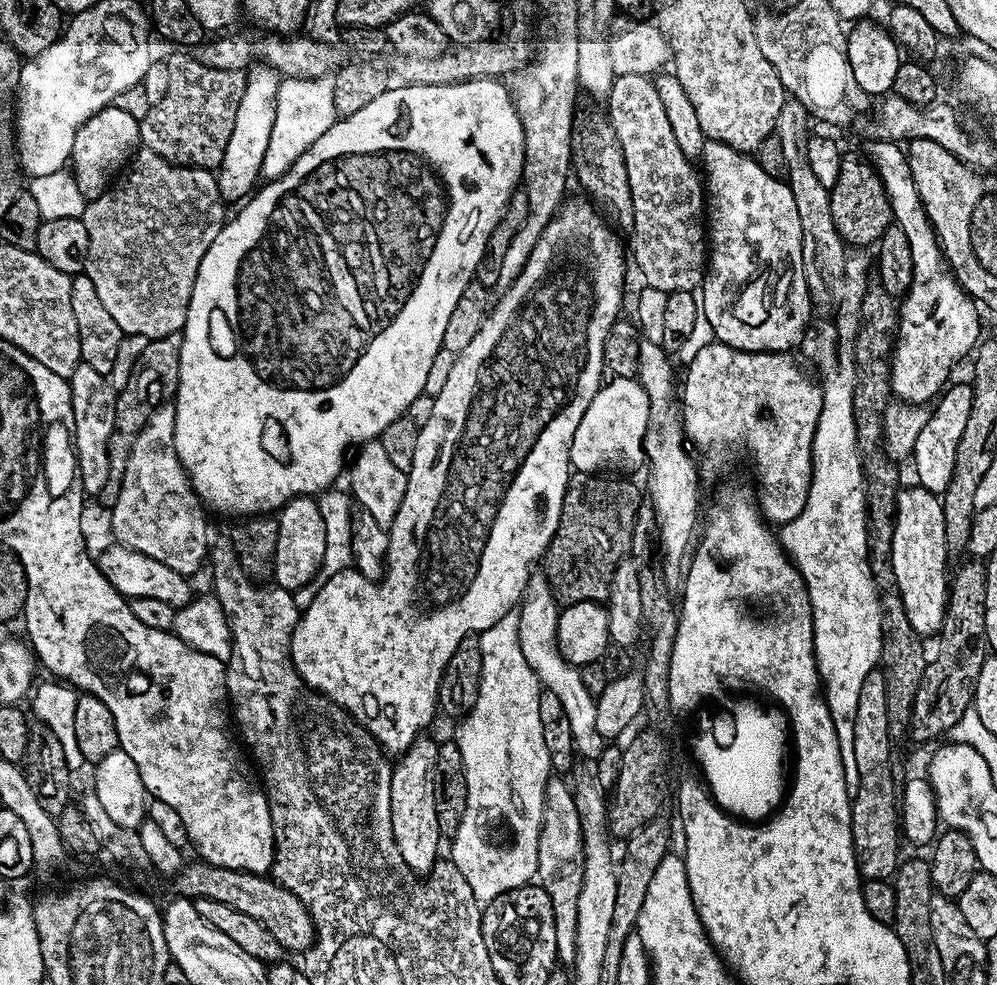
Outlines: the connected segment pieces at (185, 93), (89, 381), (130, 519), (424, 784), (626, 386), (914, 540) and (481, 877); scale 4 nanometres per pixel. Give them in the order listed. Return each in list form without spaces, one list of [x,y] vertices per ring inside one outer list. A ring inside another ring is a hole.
[[[191,51],[173,52],[176,53],[166,60],[170,70],[170,86],[166,89],[162,102],[153,104],[150,114],[139,120],[140,143],[172,164],[182,164],[186,168],[219,169],[226,154],[226,146],[230,142],[230,134],[234,134],[234,122],[238,118],[238,106],[242,102],[248,77],[238,70],[218,70],[206,66]]]
[[[84,363],[76,367],[68,385],[72,395],[72,439],[76,449],[78,484],[89,497],[96,498],[109,474],[108,443],[114,430],[116,392],[111,388],[109,377],[98,374],[98,370],[90,370]]]
[[[169,402],[167,404],[159,404],[158,407],[150,414],[150,418],[146,418],[146,424],[142,426],[140,433],[134,438],[134,444],[130,446],[128,454],[128,461],[126,468],[122,474],[122,482],[118,490],[118,498],[114,502],[114,506],[110,510],[112,516],[112,532],[114,535],[115,543],[125,544],[130,550],[138,550],[142,554],[146,554],[150,558],[154,558],[158,562],[162,562],[162,566],[170,566],[170,570],[174,570],[178,574],[187,576],[189,578],[195,577],[194,574],[200,568],[200,563],[205,563],[206,557],[210,552],[210,531],[208,532],[208,520],[204,517],[206,513],[205,507],[202,505],[200,498],[192,489],[192,481],[188,479],[188,472],[182,466],[182,462],[176,453],[174,446],[174,426],[176,425],[176,406],[175,403]]]
[[[428,734],[417,736],[408,749],[399,753],[397,760],[400,761],[395,761],[390,782],[392,842],[400,851],[401,865],[421,874],[431,872],[441,855],[442,837],[438,826],[438,813],[434,811],[434,758],[437,756],[437,741],[431,740]]]
[[[613,377],[596,392],[590,406],[586,408],[579,422],[574,438],[571,440],[569,465],[577,472],[604,472],[612,470],[634,470],[645,463],[643,443],[645,430],[648,429],[649,396],[639,381],[634,378]]]
[[[919,486],[901,487],[896,495],[896,521],[894,522],[894,546],[892,565],[894,578],[898,578],[898,590],[902,594],[902,606],[906,606],[906,618],[921,638],[935,637],[944,625],[944,607],[948,604],[950,567],[948,568],[948,543],[944,505],[937,493]]]
[[[515,611],[506,613],[494,626],[479,633],[482,650],[482,682],[478,702],[474,702],[467,716],[459,721],[460,733],[454,736],[456,744],[462,750],[462,766],[466,778],[468,801],[462,814],[458,830],[450,838],[452,852],[450,858],[454,866],[474,890],[476,903],[489,904],[498,894],[514,890],[529,883],[536,875],[538,866],[538,834],[542,830],[542,810],[544,809],[544,791],[548,777],[553,771],[550,754],[546,750],[546,738],[542,738],[542,718],[538,718],[538,702],[542,685],[540,679],[530,670],[522,654],[518,638],[518,615]],[[505,828],[512,835],[509,844],[499,844],[496,832]]]

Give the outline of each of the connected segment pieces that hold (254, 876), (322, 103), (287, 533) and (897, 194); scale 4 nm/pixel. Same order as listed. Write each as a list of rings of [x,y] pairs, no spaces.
[[[196,858],[185,863],[184,867],[176,873],[174,883],[181,897],[191,898],[193,901],[198,898],[214,898],[214,902],[226,902],[226,906],[234,906],[234,910],[238,910],[242,914],[250,914],[250,918],[258,918],[258,922],[262,922],[262,926],[266,926],[266,930],[270,930],[270,934],[274,934],[274,938],[278,938],[278,942],[289,953],[300,952],[307,953],[312,947],[316,939],[316,928],[312,925],[312,916],[308,913],[308,905],[302,903],[294,894],[290,894],[290,890],[286,890],[282,885],[276,883],[275,880],[267,875],[258,872],[243,872],[241,868],[219,868],[213,864],[207,864],[205,860]]]
[[[289,76],[281,79],[280,89],[276,95],[276,113],[274,114],[274,130],[270,130],[270,142],[266,142],[266,156],[262,158],[260,175],[265,181],[277,180],[330,126],[338,117],[334,106],[334,86],[332,76],[318,78],[294,78]]]
[[[296,496],[290,503],[279,509],[278,546],[274,550],[272,580],[275,587],[285,588],[294,593],[307,583],[315,581],[326,552],[325,523],[322,513],[311,496]]]
[[[873,139],[871,143],[872,145],[868,148],[869,154],[867,153],[870,163],[880,175],[880,181],[884,183],[886,194],[892,201],[892,214],[895,223],[900,224],[902,230],[906,230],[906,238],[910,238],[910,255],[914,257],[912,281],[908,284],[908,291],[904,293],[898,304],[898,323],[892,350],[892,394],[897,401],[905,404],[927,405],[929,402],[935,401],[945,385],[949,383],[948,375],[951,374],[952,367],[968,351],[969,355],[977,347],[978,341],[981,339],[980,318],[976,314],[978,304],[960,287],[960,283],[955,280],[951,271],[946,267],[939,241],[932,230],[932,223],[924,212],[924,203],[921,202],[918,190],[914,186],[914,178],[910,174],[905,149],[899,143],[891,140]]]

